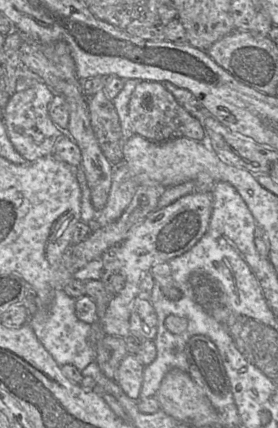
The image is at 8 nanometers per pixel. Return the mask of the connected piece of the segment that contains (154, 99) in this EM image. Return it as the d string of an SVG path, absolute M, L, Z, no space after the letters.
M140 81L130 97L128 111L134 132L146 139L163 142L186 137L207 144L206 130L203 124L185 110L161 82Z

